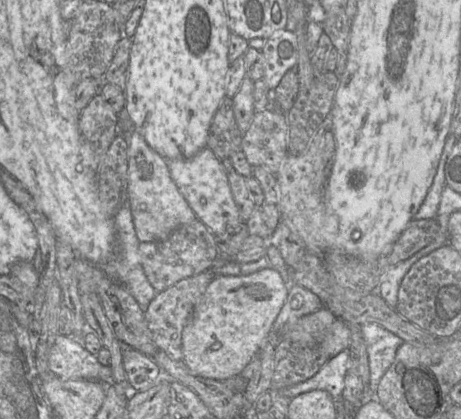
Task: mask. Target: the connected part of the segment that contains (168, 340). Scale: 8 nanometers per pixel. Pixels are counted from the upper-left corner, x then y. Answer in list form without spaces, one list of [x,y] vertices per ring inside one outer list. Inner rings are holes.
[[[208,269],[197,275],[181,279],[164,291],[157,292],[144,311],[145,320],[157,347],[174,360],[183,360],[183,330],[190,321],[198,301],[214,277],[214,271]]]

